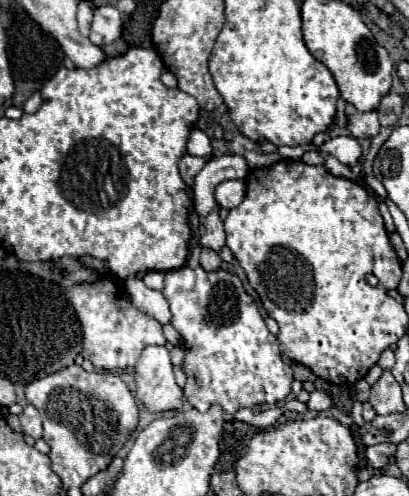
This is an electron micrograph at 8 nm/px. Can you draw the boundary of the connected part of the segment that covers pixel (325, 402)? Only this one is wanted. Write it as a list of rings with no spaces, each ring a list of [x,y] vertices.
[[[315,390],[307,402],[307,406],[315,412],[323,412],[323,410],[329,410],[331,406],[335,404],[333,396],[329,392],[323,392],[323,390]]]

